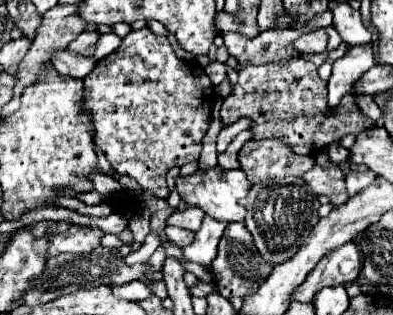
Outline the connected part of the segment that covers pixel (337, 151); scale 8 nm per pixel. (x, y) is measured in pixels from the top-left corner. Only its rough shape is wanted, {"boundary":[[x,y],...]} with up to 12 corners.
{"boundary":[[337,143],[327,147],[333,163],[349,157],[349,151]]}

